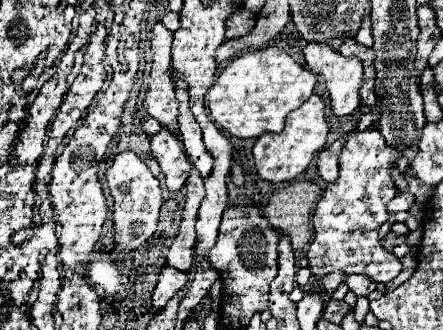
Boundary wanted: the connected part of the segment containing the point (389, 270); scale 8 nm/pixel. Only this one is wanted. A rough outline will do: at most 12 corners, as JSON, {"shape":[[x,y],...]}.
{"shape":[[375,128],[347,138],[313,212],[315,278],[385,284],[379,244],[399,152]]}

